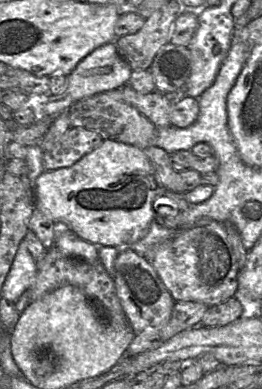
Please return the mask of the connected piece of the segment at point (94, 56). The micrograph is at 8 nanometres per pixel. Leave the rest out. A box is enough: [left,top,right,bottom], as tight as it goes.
[28,42,132,117]

